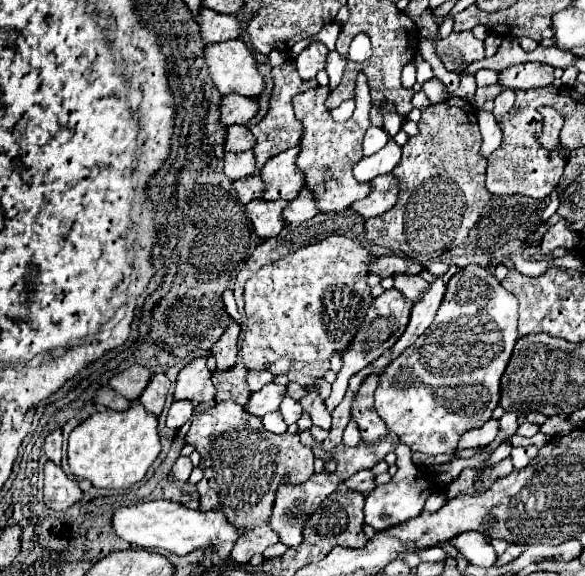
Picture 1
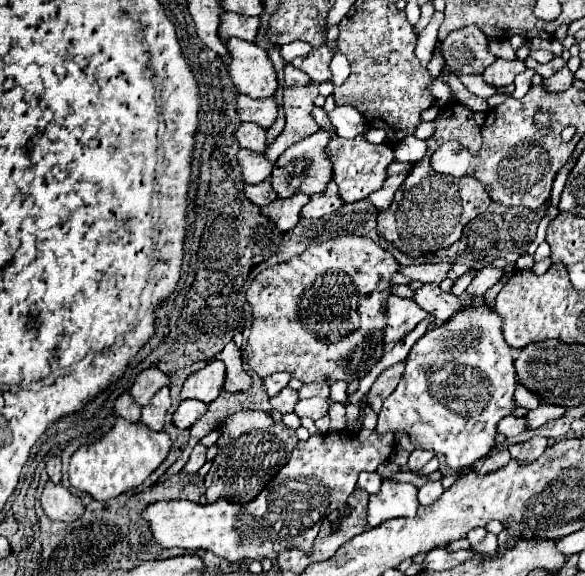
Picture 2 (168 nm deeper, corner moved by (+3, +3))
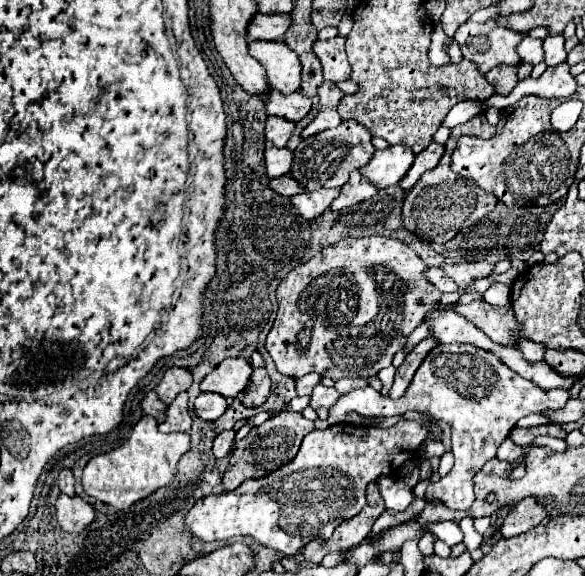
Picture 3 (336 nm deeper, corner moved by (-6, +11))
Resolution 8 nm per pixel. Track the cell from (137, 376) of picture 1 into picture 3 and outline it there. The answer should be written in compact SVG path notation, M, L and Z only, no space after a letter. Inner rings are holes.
M167 368L161 382L157 384L155 392L159 396L161 402L165 404L171 404L171 400L175 400L175 396L183 390L187 390L191 386L193 378L191 378L191 372L185 370L185 368Z

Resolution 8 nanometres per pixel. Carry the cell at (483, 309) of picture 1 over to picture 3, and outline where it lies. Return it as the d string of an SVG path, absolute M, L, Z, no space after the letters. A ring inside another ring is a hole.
M437 344L437 348L433 348L421 362L407 392L401 398L393 400L382 396L371 386L351 390L329 408L327 422L341 424L345 422L347 412L357 412L361 416L403 416L409 410L429 414L435 422L447 422L453 432L451 452L455 456L455 466L445 478L427 486L425 496L427 500L439 500L453 510L467 510L475 500L475 472L483 468L487 460L495 458L497 448L511 434L517 420L545 408L561 408L567 400L567 390L543 390L535 386L513 372L489 350L477 348L473 344Z

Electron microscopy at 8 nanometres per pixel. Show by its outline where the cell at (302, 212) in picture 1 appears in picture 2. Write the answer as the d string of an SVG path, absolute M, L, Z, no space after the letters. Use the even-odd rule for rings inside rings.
M330 182L326 192L314 194L310 198L310 202L302 208L302 218L320 218L320 216L332 214L340 206L344 206L344 200L340 200L340 196L338 196L338 186L334 182Z

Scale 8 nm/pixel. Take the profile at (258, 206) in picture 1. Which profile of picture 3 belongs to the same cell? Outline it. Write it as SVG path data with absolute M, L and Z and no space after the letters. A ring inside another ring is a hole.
M321 188L315 192L301 192L301 194L293 196L291 204L297 208L297 212L305 220L313 220L329 208L329 204L335 196L339 196L339 188Z

